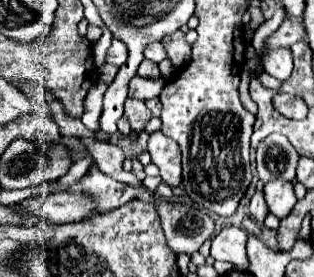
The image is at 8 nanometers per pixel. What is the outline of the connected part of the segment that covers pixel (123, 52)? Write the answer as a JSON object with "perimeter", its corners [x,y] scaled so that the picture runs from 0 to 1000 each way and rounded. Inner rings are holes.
{"perimeter":[[[357,141],[357,162],[350,162],[344,191],[338,191],[338,227],[357,227],[357,235],[382,242],[382,235],[401,227],[401,213],[408,213],[401,162],[389,148],[376,148],[376,141]]]}

